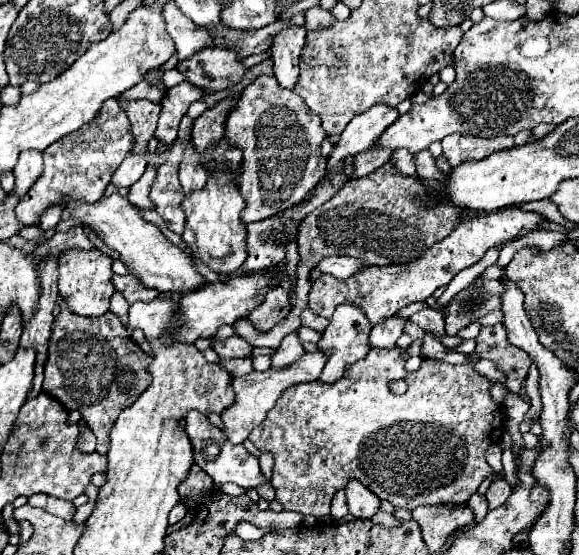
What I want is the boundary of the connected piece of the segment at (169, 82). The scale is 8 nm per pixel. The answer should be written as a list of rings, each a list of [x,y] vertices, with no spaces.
[[[172,68],[172,70],[164,70],[162,80],[164,80],[166,88],[172,88],[172,86],[176,86],[176,84],[184,82],[184,76],[178,72],[178,68]]]

